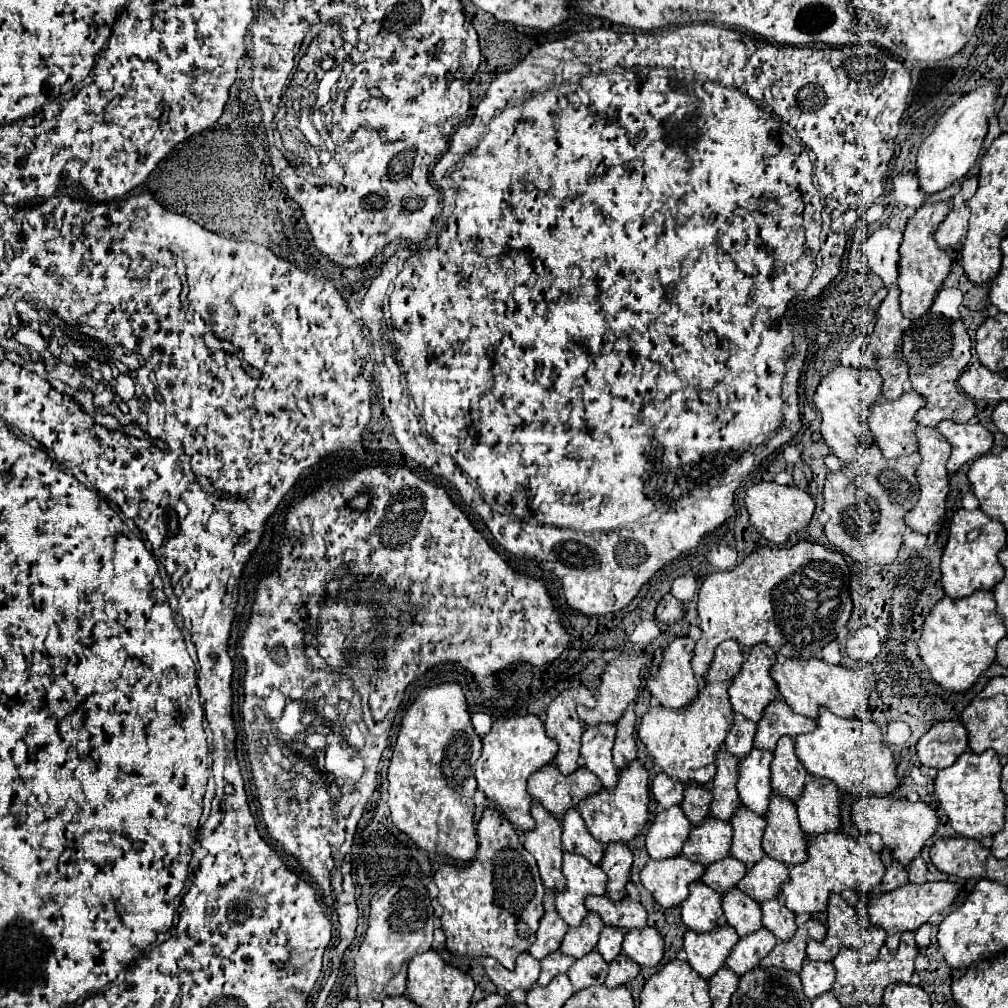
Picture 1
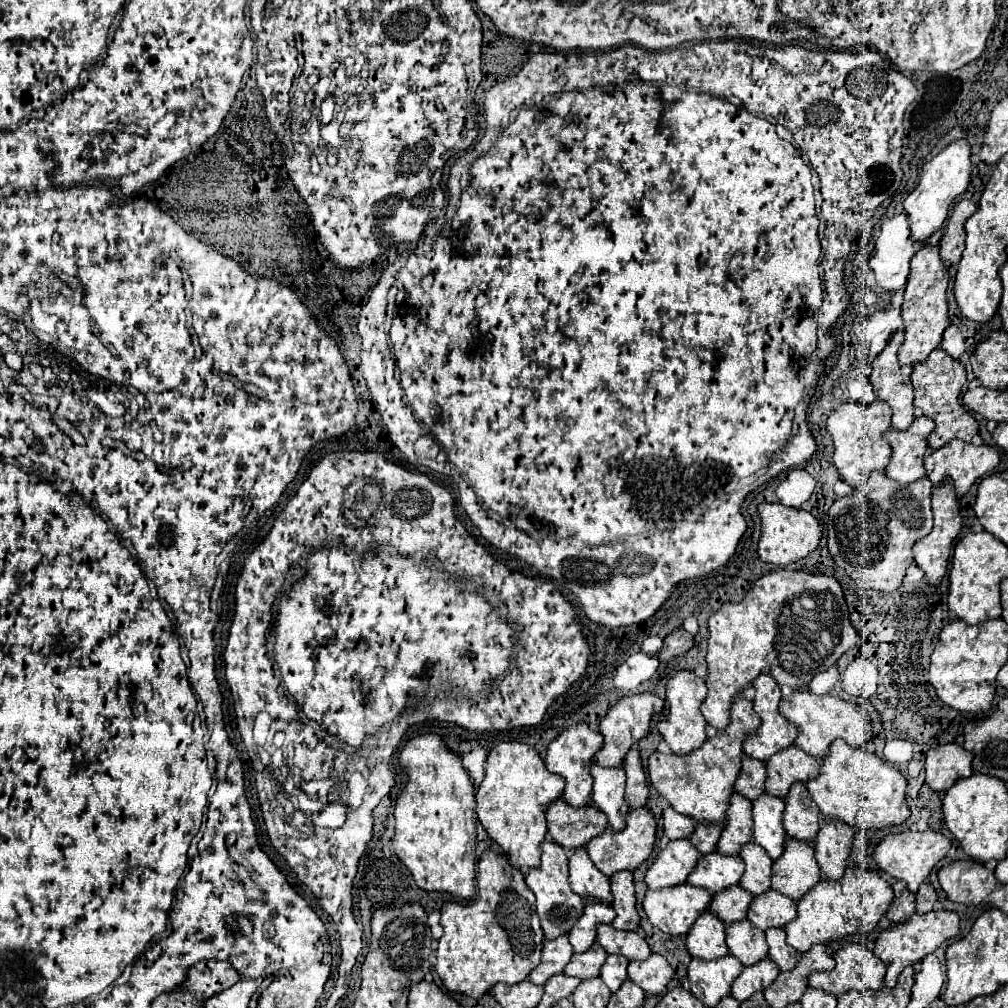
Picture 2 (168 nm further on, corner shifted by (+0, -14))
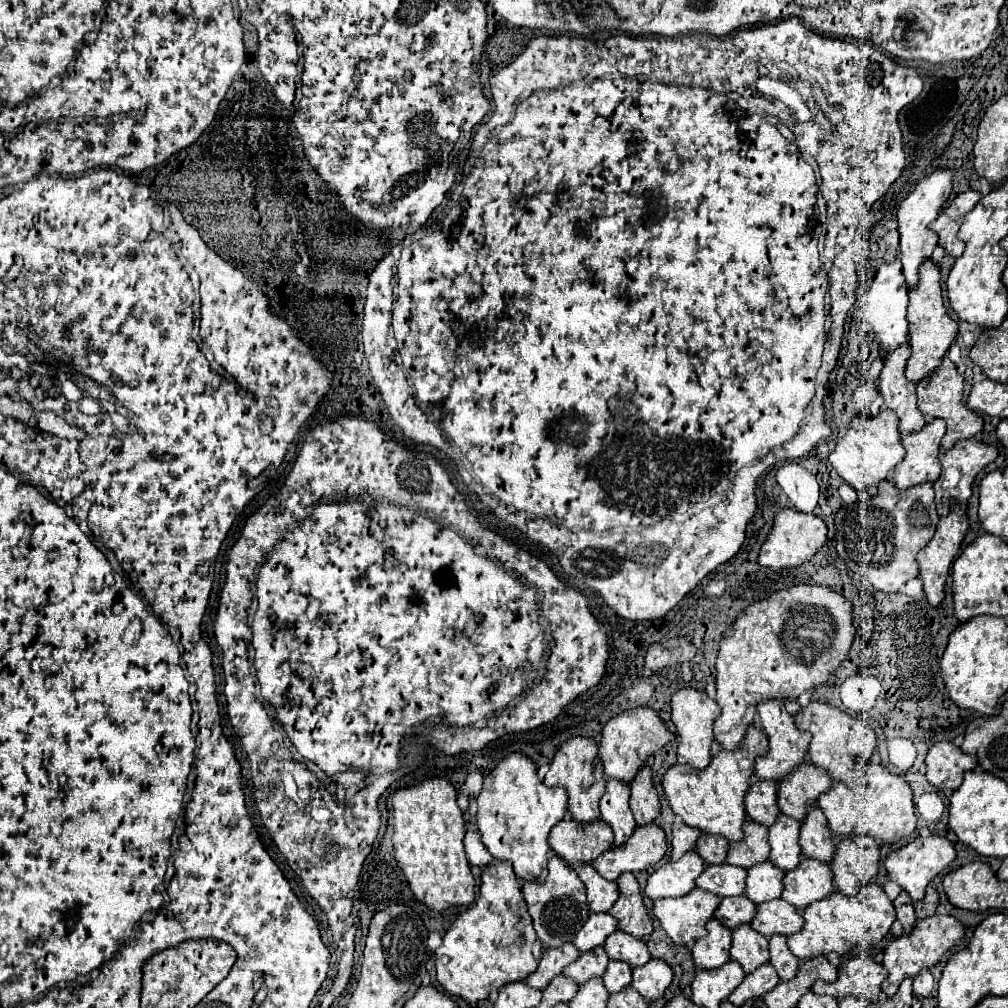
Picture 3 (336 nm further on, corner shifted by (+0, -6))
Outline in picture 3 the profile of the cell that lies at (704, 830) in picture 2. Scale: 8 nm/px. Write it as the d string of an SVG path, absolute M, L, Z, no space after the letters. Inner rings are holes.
M701 835L697 841L697 855L707 865L721 865L727 857L729 841L721 839L719 835Z

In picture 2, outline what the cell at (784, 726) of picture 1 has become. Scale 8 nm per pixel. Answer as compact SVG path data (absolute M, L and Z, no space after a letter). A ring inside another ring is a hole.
M795 743L785 747L783 751L777 751L775 755L771 755L765 761L765 769L767 769L767 781L765 781L765 789L773 791L773 795L781 795L785 797L789 787L795 781L809 781L809 777L817 775L819 771L819 759L805 753L803 749L799 749Z

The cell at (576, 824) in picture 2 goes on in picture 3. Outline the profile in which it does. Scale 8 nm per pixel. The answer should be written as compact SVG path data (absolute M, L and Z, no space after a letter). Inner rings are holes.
M563 819L557 827L553 827L549 843L567 867L579 869L581 865L591 865L599 855L613 847L613 831L605 821L581 827L571 819Z

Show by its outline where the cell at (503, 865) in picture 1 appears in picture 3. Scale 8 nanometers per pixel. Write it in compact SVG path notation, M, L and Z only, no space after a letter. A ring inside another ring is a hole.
M493 861L483 869L479 897L457 915L435 953L439 961L439 985L447 995L461 997L467 1003L487 999L491 985L501 989L505 983L525 981L527 975L537 969L543 955L543 945L537 939L525 901L521 899L521 885L507 863Z

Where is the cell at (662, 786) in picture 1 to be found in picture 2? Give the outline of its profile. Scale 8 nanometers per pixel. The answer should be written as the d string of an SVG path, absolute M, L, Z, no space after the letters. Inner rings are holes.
M667 805L663 809L663 833L669 839L681 839L681 837L689 837L695 829L695 821L689 819L687 815L677 813L671 805Z

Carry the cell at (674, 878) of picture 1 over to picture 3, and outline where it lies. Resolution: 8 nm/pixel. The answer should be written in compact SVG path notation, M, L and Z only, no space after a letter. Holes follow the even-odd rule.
M701 889L691 891L685 899L659 899L653 913L675 945L691 945L707 935L705 923L713 919L721 899Z

